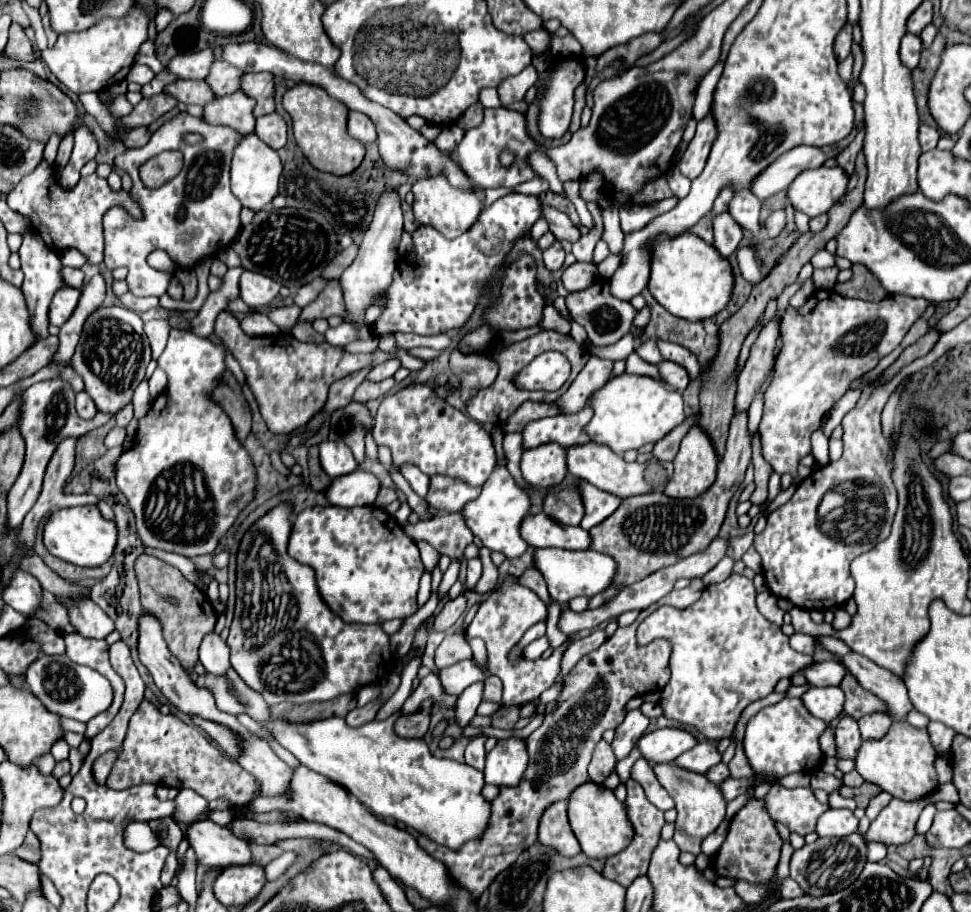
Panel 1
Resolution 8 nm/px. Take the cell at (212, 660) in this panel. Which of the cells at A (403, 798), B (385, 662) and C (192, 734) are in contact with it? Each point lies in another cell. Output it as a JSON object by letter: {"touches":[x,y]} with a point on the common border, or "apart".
{"A":{"touches":[218,675]},"B":{"touches":[229,653]},"C":"apart"}

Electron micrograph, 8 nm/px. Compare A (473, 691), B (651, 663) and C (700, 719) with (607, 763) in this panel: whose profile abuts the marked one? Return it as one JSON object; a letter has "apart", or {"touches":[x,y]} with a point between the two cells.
{"A":"apart","B":{"touches":[590,759]},"C":"apart"}

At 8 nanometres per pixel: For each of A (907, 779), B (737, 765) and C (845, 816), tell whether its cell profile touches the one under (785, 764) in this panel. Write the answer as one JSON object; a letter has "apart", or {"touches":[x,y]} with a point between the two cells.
{"A":"apart","B":{"touches":[747,758]},"C":"apart"}

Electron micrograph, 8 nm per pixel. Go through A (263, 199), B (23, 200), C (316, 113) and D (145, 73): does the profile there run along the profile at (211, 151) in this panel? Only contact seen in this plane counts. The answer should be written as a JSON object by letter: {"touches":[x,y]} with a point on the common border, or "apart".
{"A":{"touches":[229,173]},"B":{"touches":[127,212]},"C":"apart","D":"apart"}

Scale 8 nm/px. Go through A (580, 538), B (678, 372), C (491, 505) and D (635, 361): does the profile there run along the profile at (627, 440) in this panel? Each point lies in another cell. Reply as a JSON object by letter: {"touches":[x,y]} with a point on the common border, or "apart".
{"A":"apart","B":{"touches":[672,387]},"C":"apart","D":{"touches":[644,373]}}

